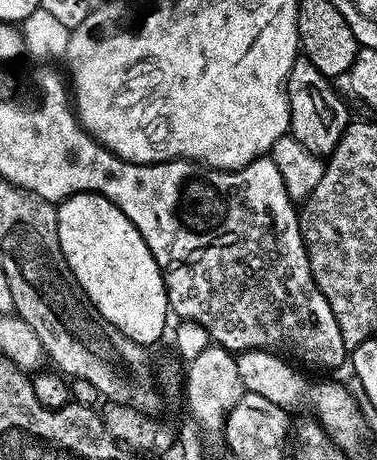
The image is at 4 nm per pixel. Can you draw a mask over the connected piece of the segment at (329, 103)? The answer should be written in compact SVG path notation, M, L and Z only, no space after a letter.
M304 57L295 58L287 78L287 100L291 114L289 134L310 153L322 157L329 157L335 152L335 146L341 141L349 122L347 107L331 85L332 82L314 67L313 62Z

